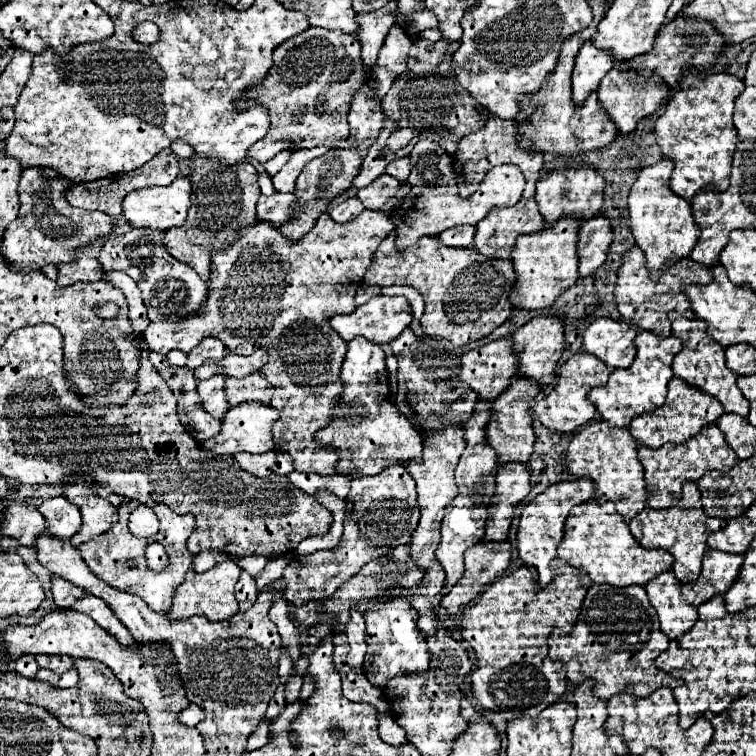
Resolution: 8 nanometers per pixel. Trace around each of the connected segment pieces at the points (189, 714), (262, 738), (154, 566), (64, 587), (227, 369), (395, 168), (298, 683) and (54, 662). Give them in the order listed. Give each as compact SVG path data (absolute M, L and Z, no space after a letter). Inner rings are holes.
M190 703L190 705L184 709L184 713L180 713L180 721L182 721L184 725L190 725L190 727L198 725L202 719L204 719L204 709L198 709L196 703Z
M264 717L264 719L260 719L260 725L256 727L256 731L250 733L250 737L248 737L248 749L250 751L260 749L268 741L268 725L270 725L270 721Z
M150 544L146 547L145 558L148 563L148 567L156 572L162 571L169 564L169 558L166 554L164 547L161 544Z
M52 577L52 595L54 595L54 603L58 605L58 609L70 609L74 601L86 595L86 591L60 577Z
M226 349L226 355L220 357L220 361L204 361L204 365L194 371L194 375L196 379L208 379L216 373L226 377L244 377L252 371L258 371L266 359L268 359L266 349L254 349L254 353L248 357L242 357Z
M402 157L402 159L394 159L392 163L388 163L386 167L386 173L396 177L398 181L404 181L410 173L410 159L408 157Z
M294 675L286 683L286 699L288 701L296 701L300 697L300 687L302 687L304 677L302 675Z
M36 655L36 661L38 661L40 667L50 669L54 673L64 673L64 671L68 671L74 665L74 659L68 657L68 655L52 655L52 657Z

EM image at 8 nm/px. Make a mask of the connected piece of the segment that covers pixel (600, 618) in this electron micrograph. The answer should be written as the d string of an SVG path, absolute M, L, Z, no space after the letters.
M592 585L584 597L580 617L570 633L572 657L566 661L568 679L580 685L584 679L594 679L594 693L600 699L610 699L616 693L634 693L636 697L648 697L658 687L678 687L680 679L664 675L656 667L660 651L668 649L668 637L660 631L660 623L654 607L646 597L642 585L612 587Z

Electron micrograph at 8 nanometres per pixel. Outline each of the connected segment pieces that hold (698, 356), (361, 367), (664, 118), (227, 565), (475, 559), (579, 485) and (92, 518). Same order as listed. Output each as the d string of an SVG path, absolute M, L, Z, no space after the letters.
M698 343L694 349L684 347L680 353L676 353L674 361L672 361L672 371L676 377L686 379L690 385L700 387L702 391L714 395L728 413L738 413L742 417L748 415L748 401L744 399L744 395L740 393L738 385L736 385L736 375L726 367L726 359L724 359L724 347L712 343Z
M364 337L348 341L346 361L340 371L344 393L336 411L336 417L342 423L330 423L316 433L316 441L334 445L340 451L338 473L362 477L380 473L392 461L422 461L422 435L412 427L408 417L396 413L396 407L392 405L384 357L382 347L372 345L372 341Z
M684 73L678 93L668 101L664 115L658 117L654 133L664 157L674 161L670 189L692 199L702 189L724 191L730 183L730 165L736 151L738 133L732 123L734 101L742 93L744 81L730 73Z
M228 557L228 561L222 561L220 565L214 565L212 569L204 573L188 571L188 577L182 585L176 587L172 609L168 611L170 619L184 619L192 615L212 615L212 621L224 621L238 613L238 603L234 597L234 585L238 581L240 567L236 565L234 557Z
M480 541L476 543L474 547L470 547L466 553L464 553L464 575L460 577L460 581L452 587L450 593L446 593L442 597L442 609L448 613L448 615L458 615L472 599L476 599L486 585L490 585L494 579L498 579L506 567L508 567L508 561L511 559L512 547L508 541L503 542L486 542Z
M580 477L576 481L560 481L560 483L550 485L546 491L536 495L534 501L530 501L522 507L520 525L518 525L518 533L516 533L518 553L526 565L536 567L538 571L537 583L540 587L545 587L552 579L550 561L556 557L556 547L562 541L562 527L564 527L566 515L570 513L570 509L574 505L588 501L592 497L592 493L594 493L592 481L588 481L588 477Z
M90 493L80 501L80 511L82 511L82 527L76 537L70 539L72 547L78 547L102 533L106 533L112 523L118 521L118 509L108 501L100 499L98 495Z

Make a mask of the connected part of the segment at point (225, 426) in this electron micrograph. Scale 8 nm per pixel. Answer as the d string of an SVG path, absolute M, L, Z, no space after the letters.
M252 401L244 403L244 405L236 405L232 409L226 411L224 419L222 419L222 429L216 437L210 437L208 441L204 441L204 445L200 445L202 449L214 451L214 453L228 453L234 455L238 451L246 451L246 453L266 453L270 449L274 449L272 443L272 423L278 419L278 411L268 407L268 405L256 405Z

